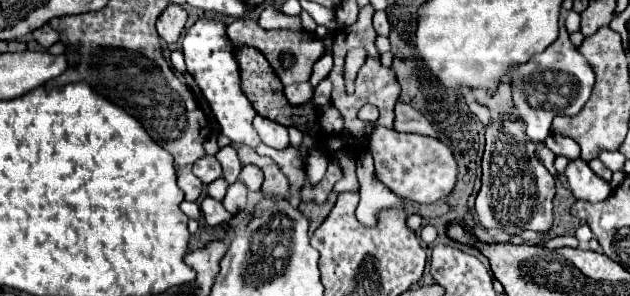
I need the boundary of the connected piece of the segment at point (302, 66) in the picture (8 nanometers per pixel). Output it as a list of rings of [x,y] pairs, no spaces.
[[[239,18],[233,24],[227,26],[227,36],[235,44],[249,44],[261,50],[261,54],[267,58],[283,86],[287,84],[297,84],[297,82],[307,82],[311,76],[311,68],[315,60],[319,60],[325,52],[321,38],[309,32],[291,32],[291,30],[263,30],[255,20],[245,20]]]

